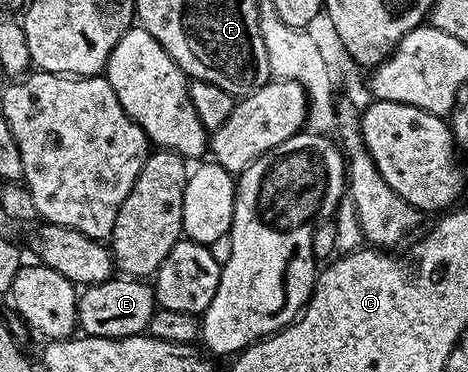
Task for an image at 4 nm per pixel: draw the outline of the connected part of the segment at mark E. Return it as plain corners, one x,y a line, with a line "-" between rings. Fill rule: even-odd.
110,278
98,284
88,285
78,295
77,326
84,335
99,338
118,340
128,336
139,336
148,329
157,307
154,289
144,279

